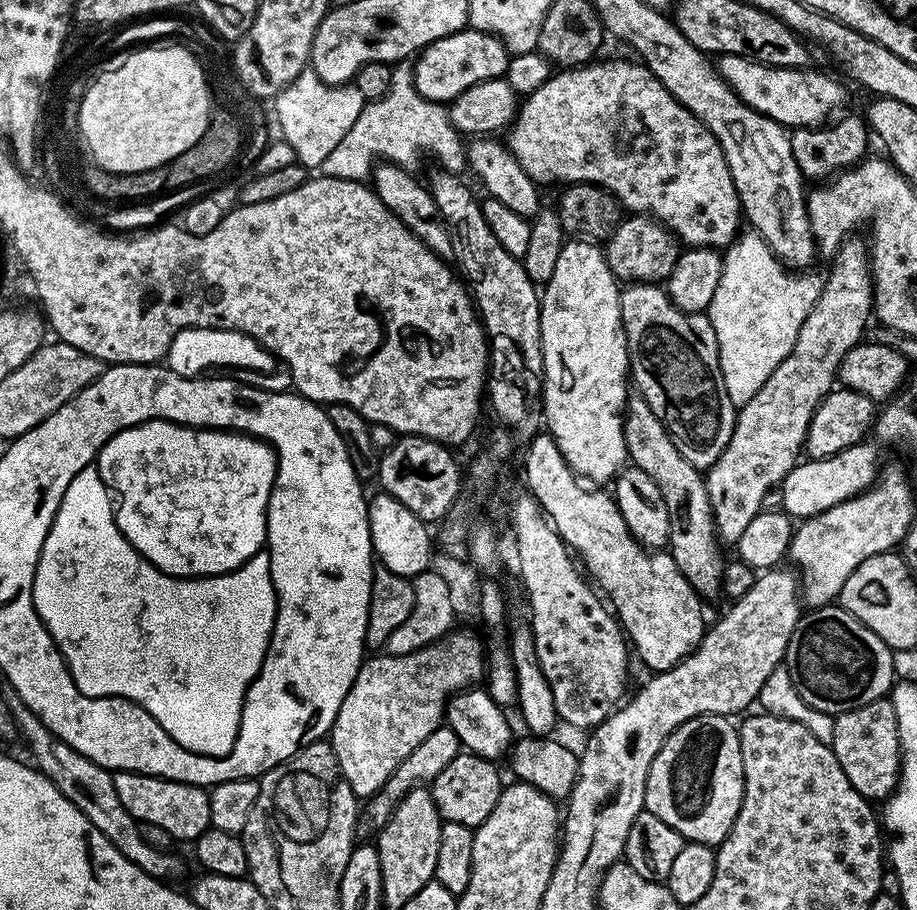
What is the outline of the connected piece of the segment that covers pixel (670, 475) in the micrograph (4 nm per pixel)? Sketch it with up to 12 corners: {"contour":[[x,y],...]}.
{"contour":[[639,391],[629,393],[631,465],[660,488],[669,549],[698,596],[724,574],[707,481]]}

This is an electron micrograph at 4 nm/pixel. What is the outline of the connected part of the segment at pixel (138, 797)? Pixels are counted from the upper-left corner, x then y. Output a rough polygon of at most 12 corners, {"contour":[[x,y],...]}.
{"contour":[[116,772],[136,821],[194,842],[212,827],[208,792],[140,772]]}

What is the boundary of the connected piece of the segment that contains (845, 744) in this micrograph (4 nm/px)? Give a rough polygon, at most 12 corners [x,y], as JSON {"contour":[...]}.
{"contour":[[891,699],[839,713],[830,745],[869,802],[900,782]]}

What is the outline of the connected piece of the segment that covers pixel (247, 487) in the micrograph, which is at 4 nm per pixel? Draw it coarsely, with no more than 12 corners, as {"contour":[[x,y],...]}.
{"contour":[[149,420],[97,452],[119,530],[181,579],[267,541],[256,436]]}

